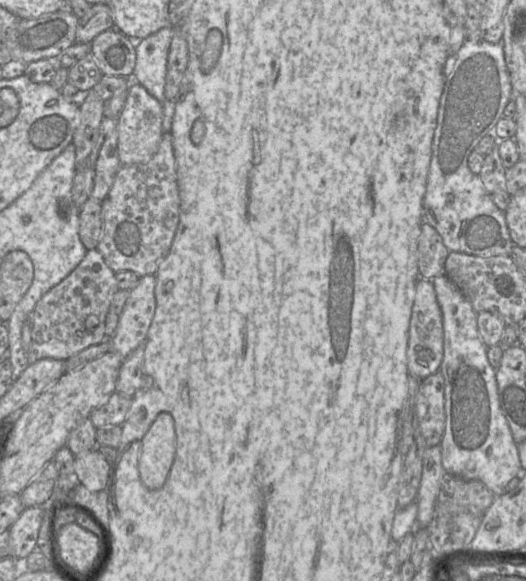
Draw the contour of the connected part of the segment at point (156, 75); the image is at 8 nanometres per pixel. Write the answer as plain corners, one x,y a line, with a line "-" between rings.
168,26
144,39
135,40
136,63
131,77
161,103
168,100
164,88
168,52
173,37
174,28

